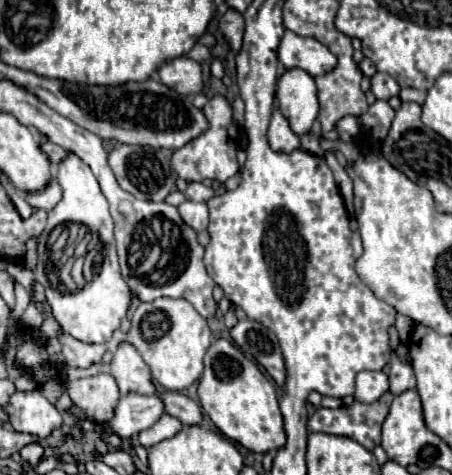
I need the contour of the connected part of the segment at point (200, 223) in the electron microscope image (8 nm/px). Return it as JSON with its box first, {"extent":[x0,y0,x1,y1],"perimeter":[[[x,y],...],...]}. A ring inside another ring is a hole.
{"extent":[178,200,208,232],"perimeter":[[[186,200],[184,204],[178,206],[178,212],[180,212],[182,220],[190,228],[194,228],[196,232],[204,232],[208,228],[208,206],[206,206],[206,202]]]}

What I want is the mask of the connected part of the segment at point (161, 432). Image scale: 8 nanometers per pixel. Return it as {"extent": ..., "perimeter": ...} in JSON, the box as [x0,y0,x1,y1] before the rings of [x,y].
{"extent":[138,414,182,448],"perimeter":[[[164,414],[154,426],[150,426],[148,430],[142,430],[142,432],[138,434],[138,440],[140,440],[140,444],[142,444],[144,448],[150,448],[150,446],[154,446],[154,444],[158,444],[158,442],[162,442],[162,440],[172,438],[172,436],[178,434],[180,430],[182,430],[182,424],[180,424],[176,418]]]}

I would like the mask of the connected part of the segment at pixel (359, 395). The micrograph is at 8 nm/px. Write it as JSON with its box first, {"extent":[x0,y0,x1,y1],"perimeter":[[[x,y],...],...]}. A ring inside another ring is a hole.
{"extent":[354,372,388,402],"perimeter":[[[360,372],[356,376],[354,398],[360,402],[376,402],[388,392],[388,376],[384,372]]]}

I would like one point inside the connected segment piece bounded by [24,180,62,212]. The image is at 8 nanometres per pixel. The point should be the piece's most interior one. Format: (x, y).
(50, 196)

